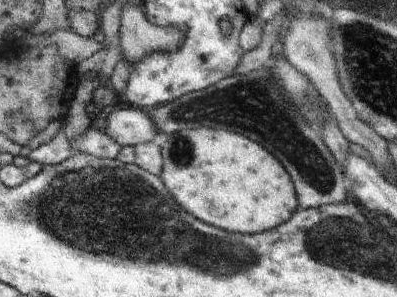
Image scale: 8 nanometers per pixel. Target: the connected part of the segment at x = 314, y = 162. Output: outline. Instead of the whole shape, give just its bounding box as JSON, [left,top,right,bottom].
[146,66,350,208]

